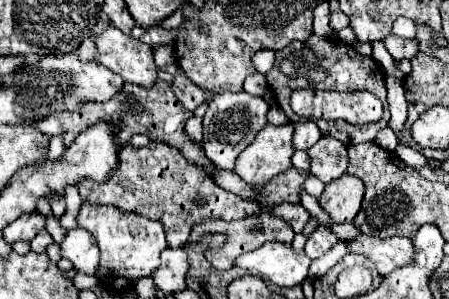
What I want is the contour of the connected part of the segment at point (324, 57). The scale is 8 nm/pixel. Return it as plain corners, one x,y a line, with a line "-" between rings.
313,36
307,44
311,44
319,56
319,66
315,68
313,74
309,74
309,84
319,84
319,88
329,88
329,90
341,90
341,92
351,92
351,90
369,90
377,98
381,98
383,106
387,106
387,90
383,76
379,76
379,66
373,58
361,56
353,46
329,38
319,38

